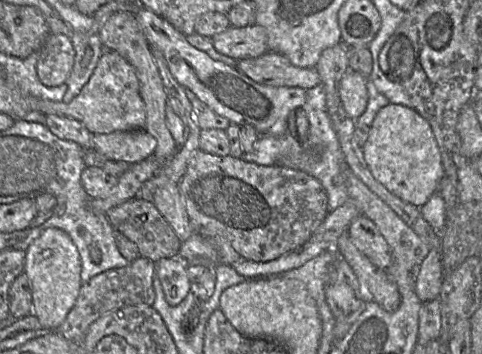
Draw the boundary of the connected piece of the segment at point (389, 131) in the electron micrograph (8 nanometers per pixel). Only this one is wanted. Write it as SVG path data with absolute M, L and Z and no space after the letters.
M389 103L378 111L362 152L373 177L392 194L417 207L425 204L438 190L445 175L429 122L415 109L403 105Z

